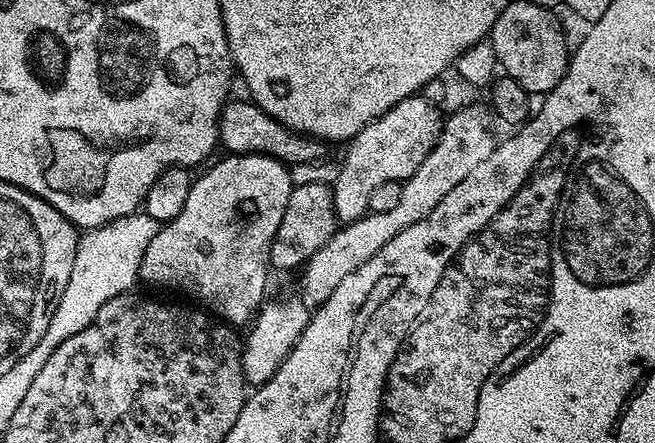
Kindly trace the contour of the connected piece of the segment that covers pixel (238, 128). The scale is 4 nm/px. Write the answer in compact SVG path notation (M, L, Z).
M229 99L224 109L220 112L219 143L223 147L225 144L229 153L262 152L266 156L273 156L276 160L283 160L289 166L298 163L314 163L325 159L325 141L318 140L314 136L305 136L295 132L295 130L288 128L282 122L270 118L270 114L263 112L257 104L252 103L251 99L243 99Z

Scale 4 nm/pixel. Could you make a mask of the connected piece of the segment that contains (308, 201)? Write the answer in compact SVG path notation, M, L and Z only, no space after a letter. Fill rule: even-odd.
M313 183L293 187L290 202L286 202L286 214L282 214L282 222L278 222L278 234L274 234L270 250L271 267L299 269L319 248L330 242L337 227L334 198L329 185Z

